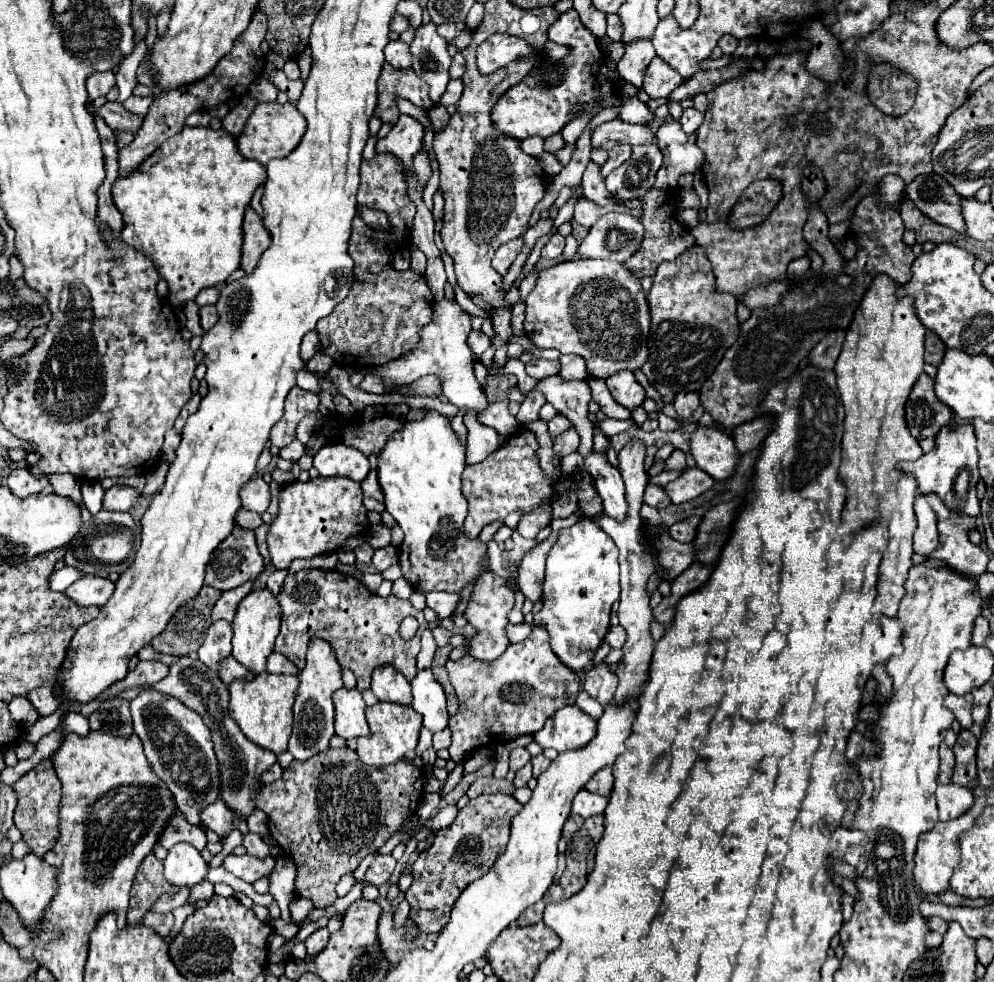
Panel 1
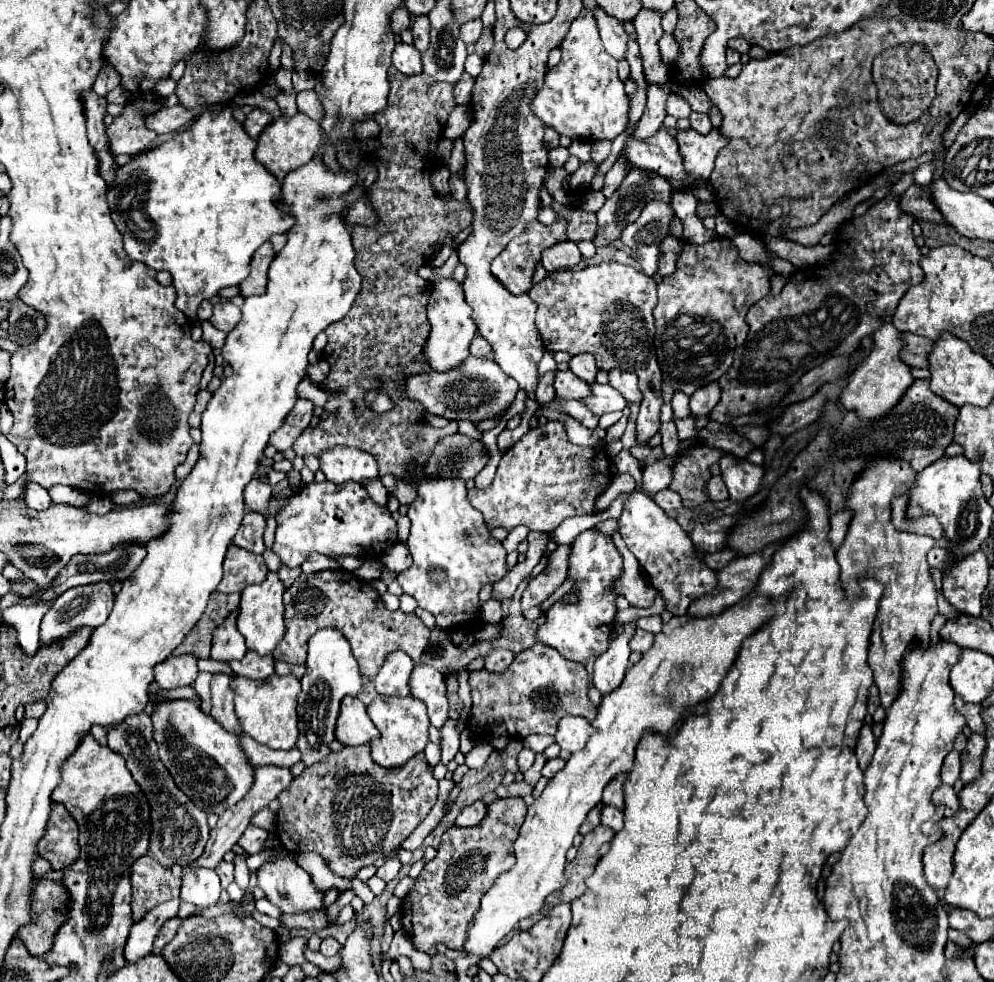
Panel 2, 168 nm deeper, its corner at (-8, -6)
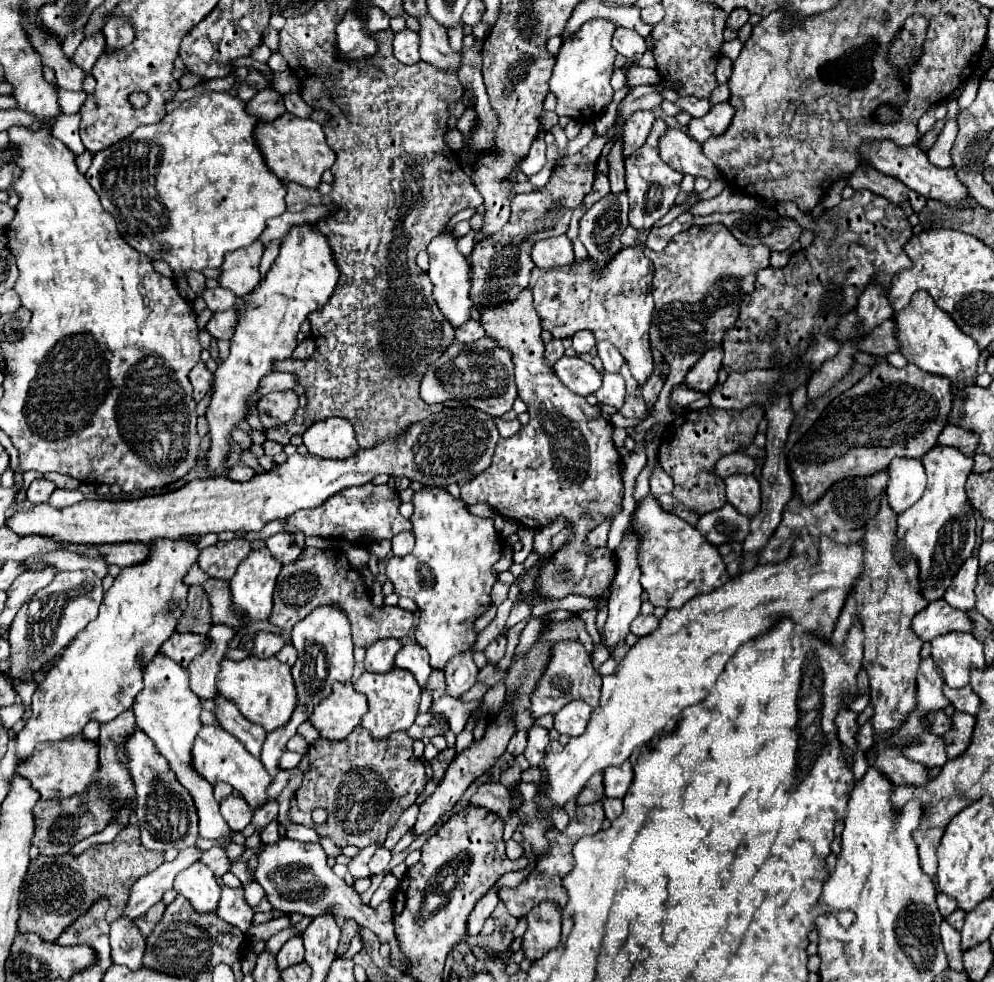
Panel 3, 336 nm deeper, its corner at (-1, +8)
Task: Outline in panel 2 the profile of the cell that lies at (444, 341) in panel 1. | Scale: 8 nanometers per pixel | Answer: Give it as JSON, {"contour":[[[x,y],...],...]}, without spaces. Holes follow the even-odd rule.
{"contour":[[[444,278],[434,284],[434,292],[428,302],[428,320],[430,320],[430,336],[424,344],[424,360],[434,372],[448,372],[460,366],[470,356],[470,342],[476,336],[476,322],[472,320],[472,308],[464,300],[462,286],[454,278]]]}

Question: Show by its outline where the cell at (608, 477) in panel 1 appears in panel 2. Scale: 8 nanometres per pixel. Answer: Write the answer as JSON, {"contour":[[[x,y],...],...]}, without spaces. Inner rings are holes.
{"contour":[[[638,490],[626,492],[624,510],[620,516],[620,534],[630,552],[638,558],[640,566],[650,576],[652,586],[666,600],[666,610],[674,616],[686,614],[688,604],[694,598],[710,594],[714,590],[716,574],[704,564],[702,552],[694,548],[682,526],[674,518],[666,516],[666,512],[660,510],[660,506],[656,506],[650,496]]]}

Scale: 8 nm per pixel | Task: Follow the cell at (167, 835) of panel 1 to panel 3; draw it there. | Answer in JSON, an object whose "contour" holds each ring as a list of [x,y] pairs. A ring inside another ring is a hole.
{"contour":[[[135,730],[125,742],[125,750],[129,756],[129,770],[137,786],[135,816],[137,826],[141,830],[143,846],[149,850],[183,850],[193,846],[197,840],[197,808],[189,798],[189,792],[177,782],[177,778],[169,770],[167,760],[161,754],[157,754],[153,740],[149,740],[145,732]]]}

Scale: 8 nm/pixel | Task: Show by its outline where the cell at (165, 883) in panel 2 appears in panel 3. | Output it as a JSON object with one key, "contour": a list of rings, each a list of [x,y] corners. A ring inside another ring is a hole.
{"contour":[[[127,826],[113,842],[101,846],[89,846],[81,854],[65,856],[43,856],[39,854],[31,860],[27,876],[23,880],[23,892],[19,900],[19,932],[35,932],[43,940],[55,942],[77,916],[83,916],[97,900],[109,900],[109,912],[105,914],[109,922],[117,920],[127,904],[131,886],[163,864],[163,852],[147,850],[139,840],[139,828]]]}

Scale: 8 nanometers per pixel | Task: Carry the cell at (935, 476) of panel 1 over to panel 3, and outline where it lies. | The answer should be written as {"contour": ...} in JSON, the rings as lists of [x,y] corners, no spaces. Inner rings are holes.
{"contour":[[[935,446],[923,456],[923,466],[929,482],[923,496],[897,516],[897,550],[901,564],[905,564],[907,558],[917,560],[921,594],[929,602],[935,602],[943,598],[953,576],[975,548],[975,510],[965,494],[973,458],[963,456],[957,448]]]}

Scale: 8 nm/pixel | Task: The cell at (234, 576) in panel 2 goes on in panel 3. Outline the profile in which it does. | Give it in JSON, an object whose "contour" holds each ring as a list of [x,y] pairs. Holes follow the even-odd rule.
{"contour":[[[241,538],[231,542],[217,542],[201,550],[199,566],[213,578],[231,580],[237,566],[249,552],[251,552],[251,544]]]}

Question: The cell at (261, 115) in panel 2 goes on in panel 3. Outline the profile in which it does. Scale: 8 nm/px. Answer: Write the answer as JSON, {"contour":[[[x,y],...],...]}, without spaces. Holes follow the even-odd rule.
{"contour":[[[265,88],[247,102],[247,112],[261,118],[263,122],[271,122],[285,112],[283,94],[273,88]]]}

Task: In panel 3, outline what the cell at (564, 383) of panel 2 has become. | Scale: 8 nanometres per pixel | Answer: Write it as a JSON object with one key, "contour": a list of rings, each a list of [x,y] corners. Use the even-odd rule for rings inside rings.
{"contour":[[[563,356],[555,362],[553,370],[569,390],[577,386],[577,390],[571,390],[575,394],[589,396],[601,388],[601,374],[593,368],[593,364],[581,358]]]}

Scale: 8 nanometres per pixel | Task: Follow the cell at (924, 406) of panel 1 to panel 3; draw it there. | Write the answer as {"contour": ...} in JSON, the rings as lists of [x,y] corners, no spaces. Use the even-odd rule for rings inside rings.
{"contour":[[[915,364],[905,368],[873,366],[863,380],[837,396],[813,428],[789,450],[787,464],[795,482],[795,496],[813,504],[837,480],[881,472],[893,458],[923,458],[937,444],[951,406],[949,380],[929,376]]]}

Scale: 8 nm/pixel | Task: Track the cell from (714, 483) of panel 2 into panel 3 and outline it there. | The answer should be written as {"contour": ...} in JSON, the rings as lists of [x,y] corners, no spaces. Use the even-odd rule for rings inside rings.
{"contour":[[[735,452],[735,454],[729,454],[729,456],[723,456],[717,466],[715,466],[715,472],[719,476],[731,476],[731,474],[753,474],[757,462],[755,458],[743,454],[743,452]]]}

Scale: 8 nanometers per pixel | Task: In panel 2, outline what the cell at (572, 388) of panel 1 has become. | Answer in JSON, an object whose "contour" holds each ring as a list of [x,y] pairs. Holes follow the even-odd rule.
{"contour":[[[598,382],[590,384],[592,386],[592,396],[584,398],[584,406],[596,414],[602,416],[606,412],[614,412],[614,410],[624,410],[626,400],[612,388],[612,386],[602,386]]]}

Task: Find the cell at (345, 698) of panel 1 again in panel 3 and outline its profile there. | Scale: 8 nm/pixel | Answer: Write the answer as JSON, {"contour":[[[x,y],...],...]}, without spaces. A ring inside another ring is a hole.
{"contour":[[[351,682],[335,684],[333,692],[313,708],[309,722],[319,730],[325,740],[343,740],[361,724],[367,712],[367,700],[355,692]]]}

